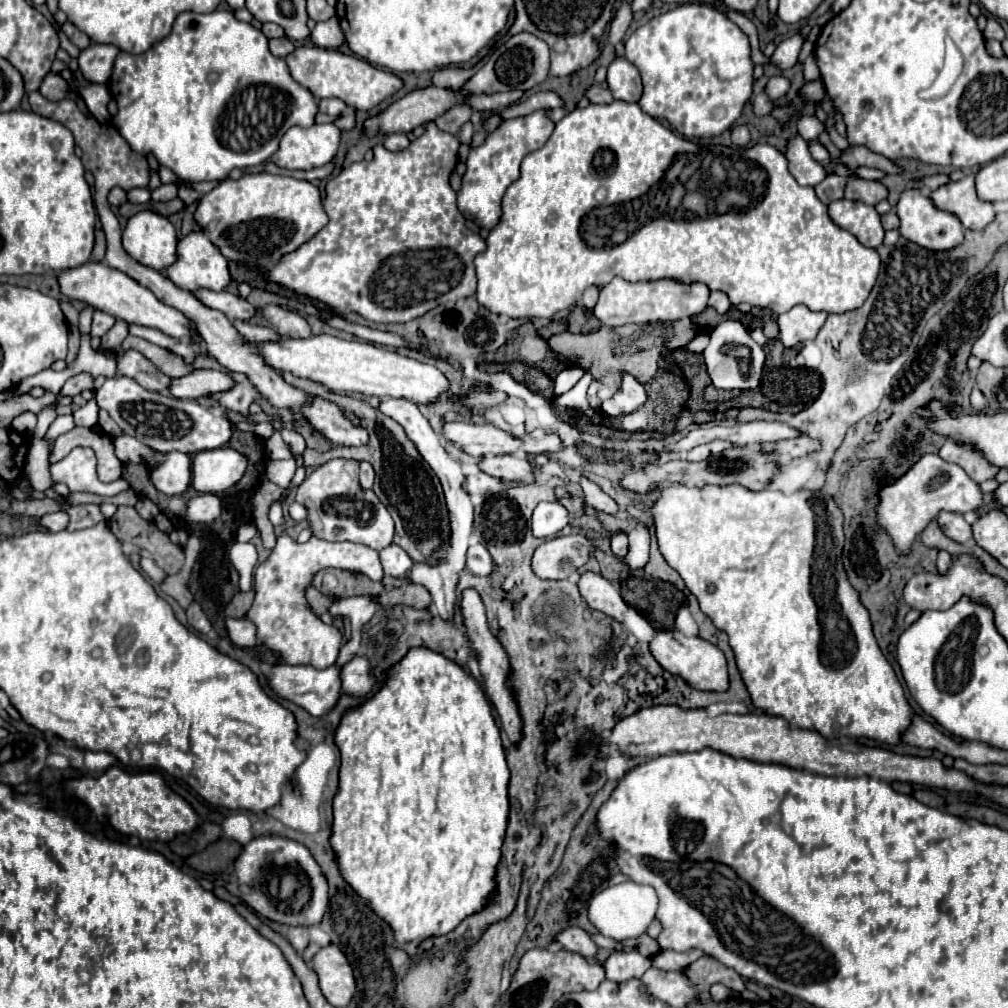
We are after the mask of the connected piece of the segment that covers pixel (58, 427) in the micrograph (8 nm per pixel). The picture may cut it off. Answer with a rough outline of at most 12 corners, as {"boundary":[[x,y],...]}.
{"boundary":[[73,414],[57,416],[47,438],[57,438],[75,426]]}

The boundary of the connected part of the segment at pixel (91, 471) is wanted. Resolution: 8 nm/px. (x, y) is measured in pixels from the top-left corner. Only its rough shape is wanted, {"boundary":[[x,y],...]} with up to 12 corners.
{"boundary":[[75,448],[51,464],[55,482],[71,492],[105,496],[95,454]]}

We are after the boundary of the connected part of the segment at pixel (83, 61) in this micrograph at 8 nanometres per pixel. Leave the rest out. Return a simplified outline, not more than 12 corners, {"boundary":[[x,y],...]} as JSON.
{"boundary":[[91,44],[79,54],[89,82],[107,84],[117,52]]}

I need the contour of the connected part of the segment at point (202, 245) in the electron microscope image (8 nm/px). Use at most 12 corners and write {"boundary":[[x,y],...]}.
{"boundary":[[191,232],[165,268],[181,290],[221,292],[229,282],[227,260]]}

